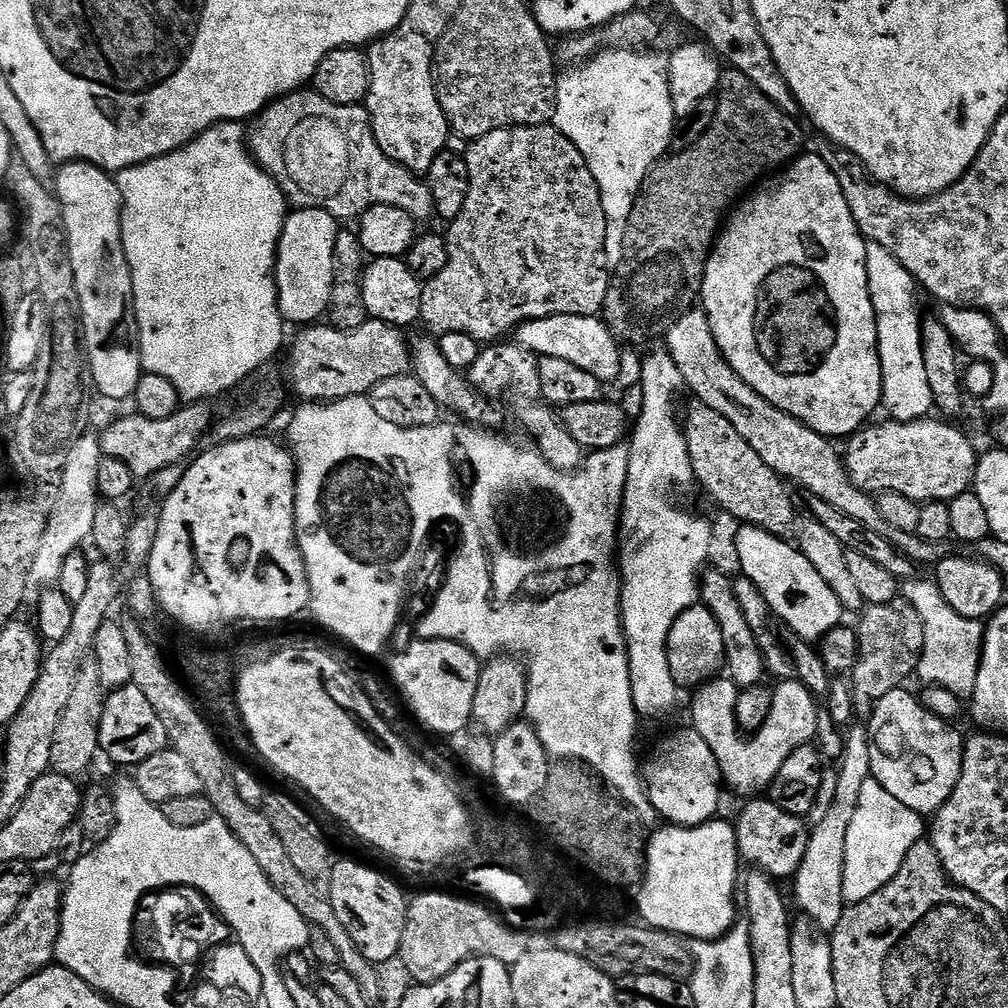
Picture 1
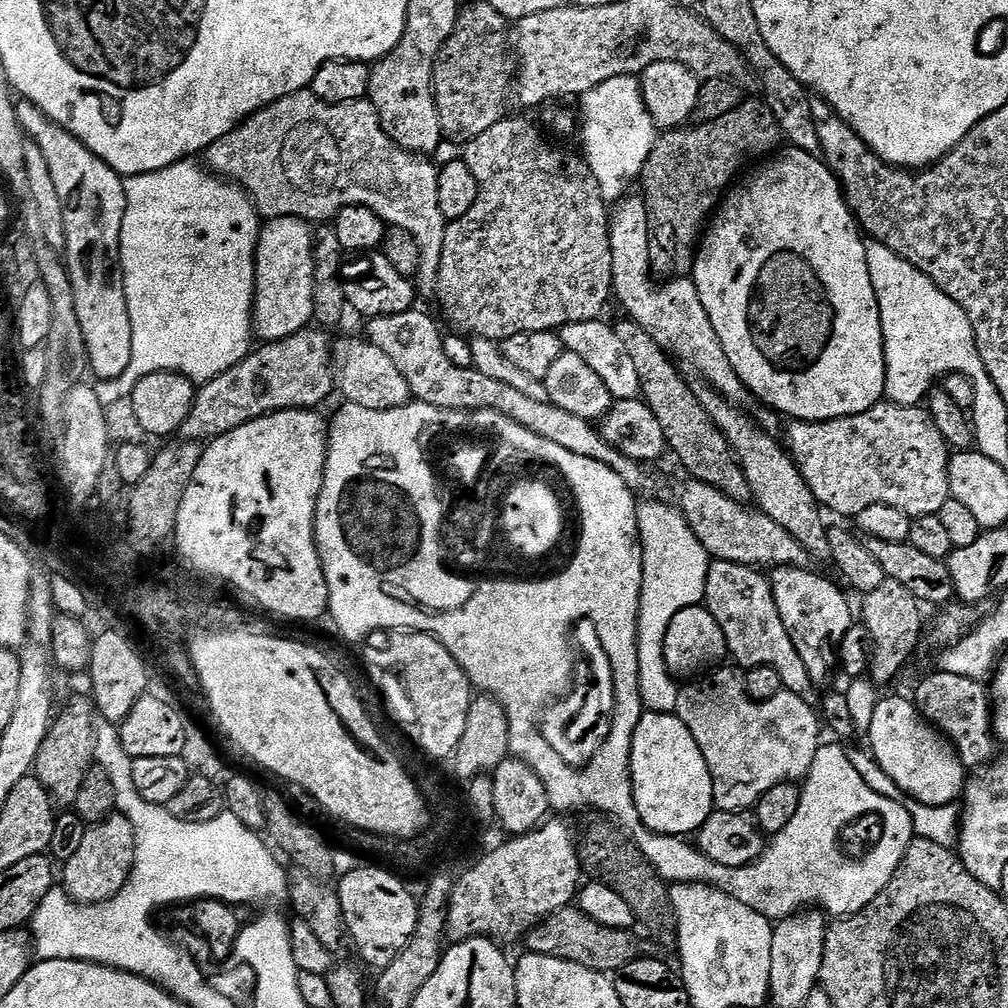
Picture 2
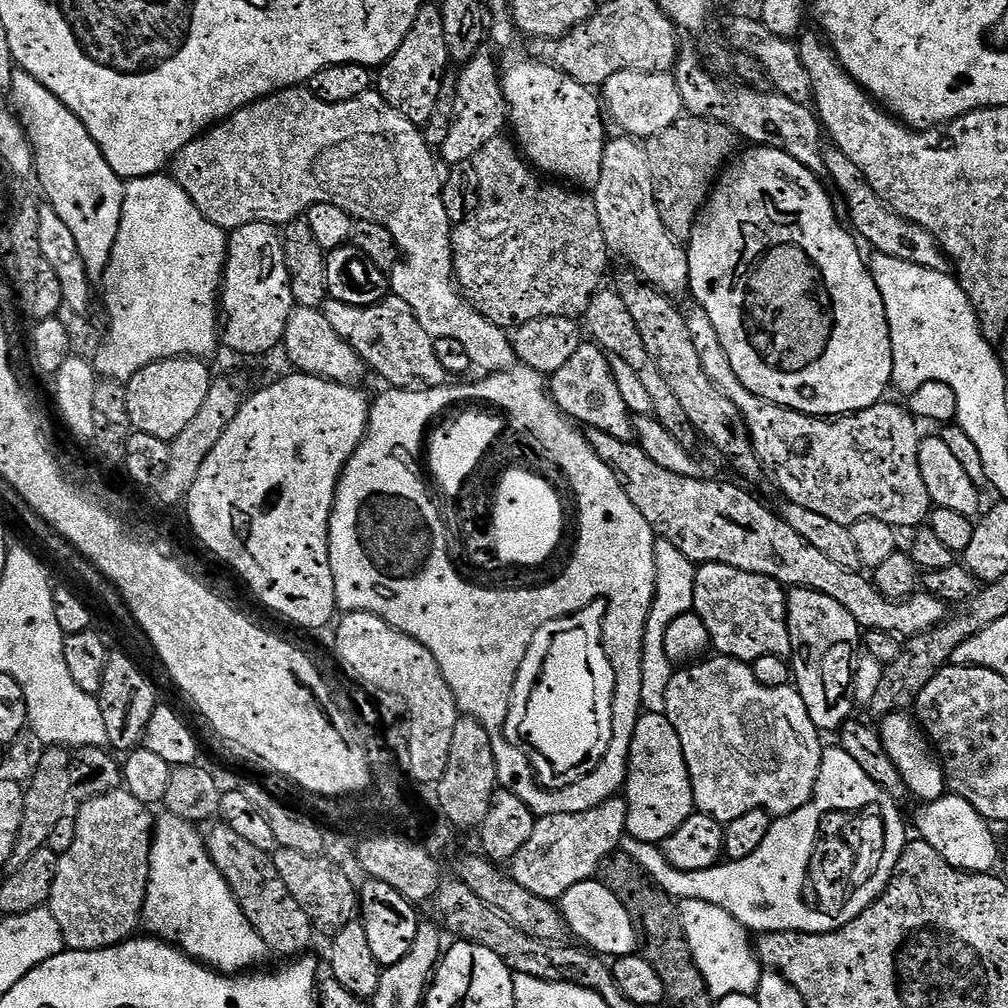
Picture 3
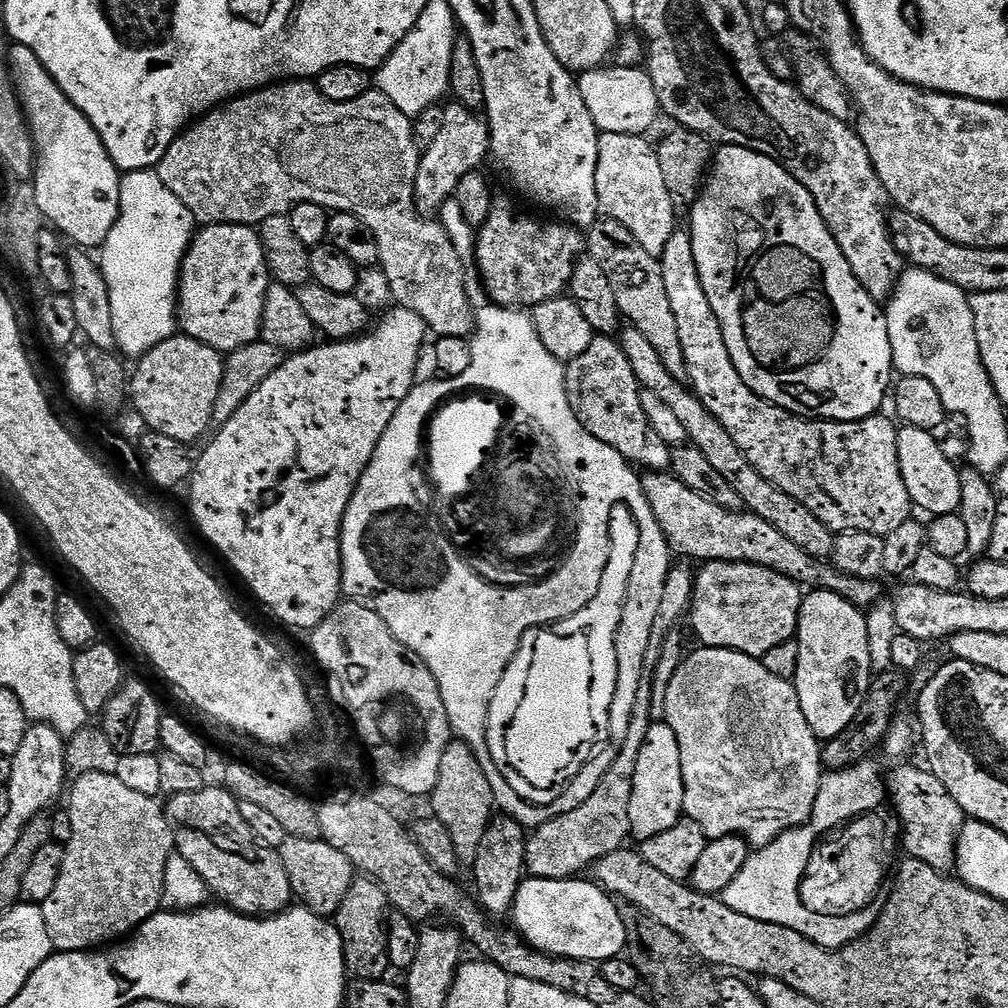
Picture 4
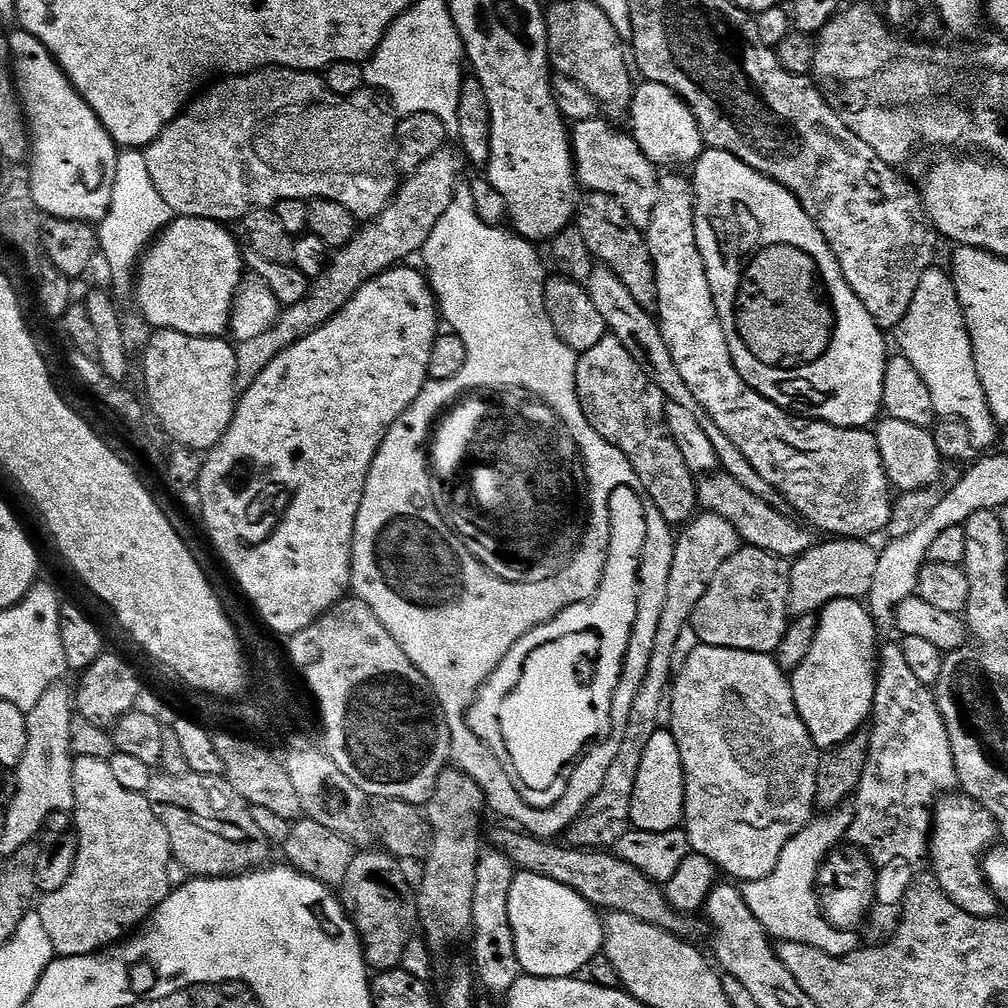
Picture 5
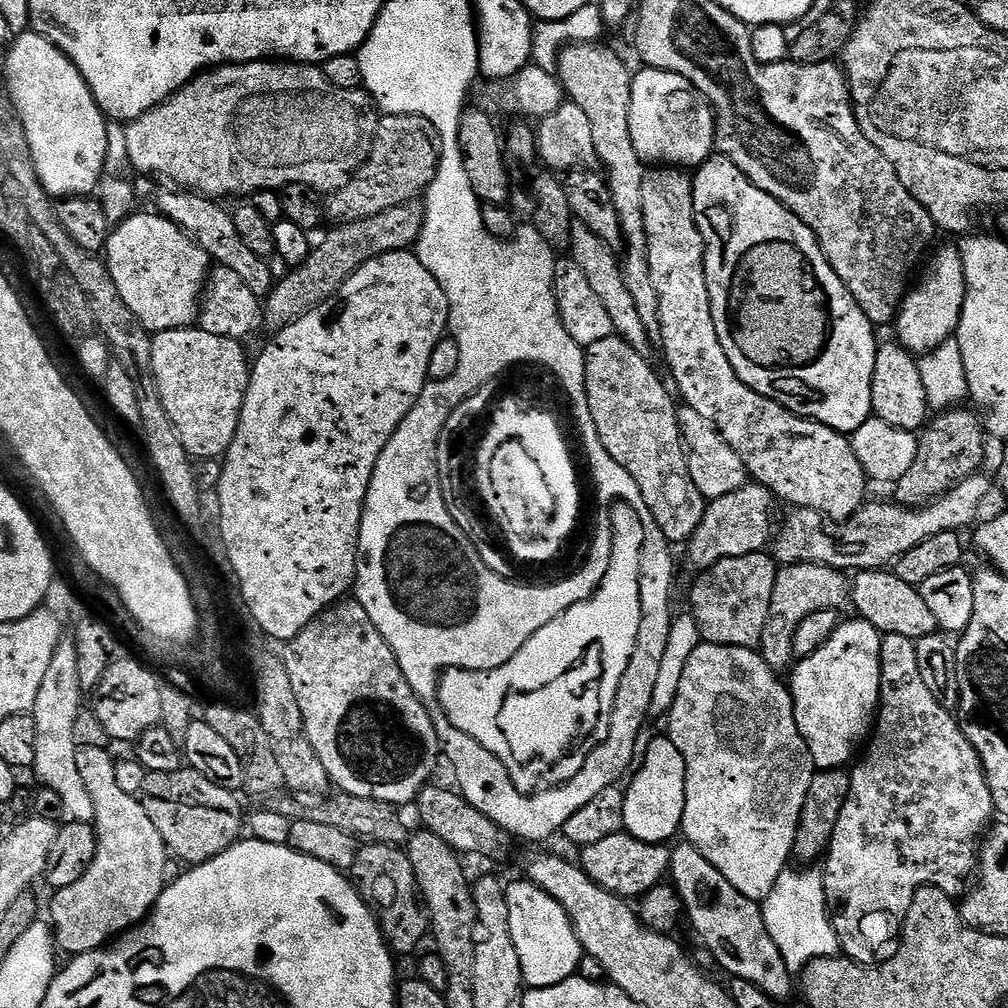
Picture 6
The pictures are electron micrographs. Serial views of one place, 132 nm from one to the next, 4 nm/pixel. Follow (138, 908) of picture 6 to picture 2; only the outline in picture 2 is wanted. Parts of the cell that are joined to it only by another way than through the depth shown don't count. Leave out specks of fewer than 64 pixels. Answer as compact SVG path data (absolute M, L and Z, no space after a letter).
M113 814L88 826L75 855L62 864L62 887L78 904L101 904L114 898L127 882L136 865L136 835L134 826L122 815Z

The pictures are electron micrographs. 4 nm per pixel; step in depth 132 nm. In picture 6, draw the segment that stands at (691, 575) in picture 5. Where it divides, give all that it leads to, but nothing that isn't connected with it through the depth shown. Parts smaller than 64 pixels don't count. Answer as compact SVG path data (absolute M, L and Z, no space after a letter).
M755 482L743 484L738 490L734 490L734 494L722 494L722 498L711 501L704 509L702 522L698 522L698 530L694 530L694 534L686 542L689 566L701 573L720 559L765 551L774 539L772 503L772 491Z

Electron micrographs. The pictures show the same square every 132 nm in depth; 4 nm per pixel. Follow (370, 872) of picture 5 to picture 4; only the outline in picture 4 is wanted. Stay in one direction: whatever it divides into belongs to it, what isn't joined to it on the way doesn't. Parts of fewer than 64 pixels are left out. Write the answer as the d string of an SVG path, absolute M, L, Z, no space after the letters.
M358 878L336 911L334 923L344 943L345 969L357 980L383 980L392 963L388 953L388 922L390 901L384 887L371 878Z

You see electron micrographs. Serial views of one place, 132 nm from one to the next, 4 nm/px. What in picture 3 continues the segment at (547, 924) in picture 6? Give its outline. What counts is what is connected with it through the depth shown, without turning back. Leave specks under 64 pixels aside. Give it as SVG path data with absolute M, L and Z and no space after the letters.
M597 879L576 883L560 899L560 909L569 931L578 936L583 945L591 951L608 958L633 955L633 948L622 946L622 940L628 942L637 939L636 928L626 913L626 908L605 884Z

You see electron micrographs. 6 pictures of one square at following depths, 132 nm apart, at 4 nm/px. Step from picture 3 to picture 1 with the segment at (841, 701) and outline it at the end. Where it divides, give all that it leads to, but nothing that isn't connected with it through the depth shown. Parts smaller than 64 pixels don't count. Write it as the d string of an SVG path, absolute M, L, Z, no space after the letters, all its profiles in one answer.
M744 526L736 536L736 560L742 576L758 588L773 617L781 620L792 631L793 637L819 642L827 632L842 622L845 610L838 602L834 590L826 586L818 570L806 562L795 543L770 534L761 528Z

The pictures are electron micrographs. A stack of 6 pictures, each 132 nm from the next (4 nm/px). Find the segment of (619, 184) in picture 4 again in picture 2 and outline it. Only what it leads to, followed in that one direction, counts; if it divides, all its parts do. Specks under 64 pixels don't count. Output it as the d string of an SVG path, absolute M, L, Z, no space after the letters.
M625 195L615 205L608 225L615 299L620 299L621 306L628 311L625 313L635 324L642 326L642 330L646 330L669 356L677 361L685 360L699 379L712 385L715 392L725 396L732 404L748 406L748 403L753 403L754 397L742 378L738 378L734 366L730 366L730 358L726 358L726 350L722 350L714 322L710 322L710 314L706 314L706 306L702 306L702 298L698 298L696 281L672 278L667 282L657 282L650 275L650 233L646 206L643 195L632 195Z

